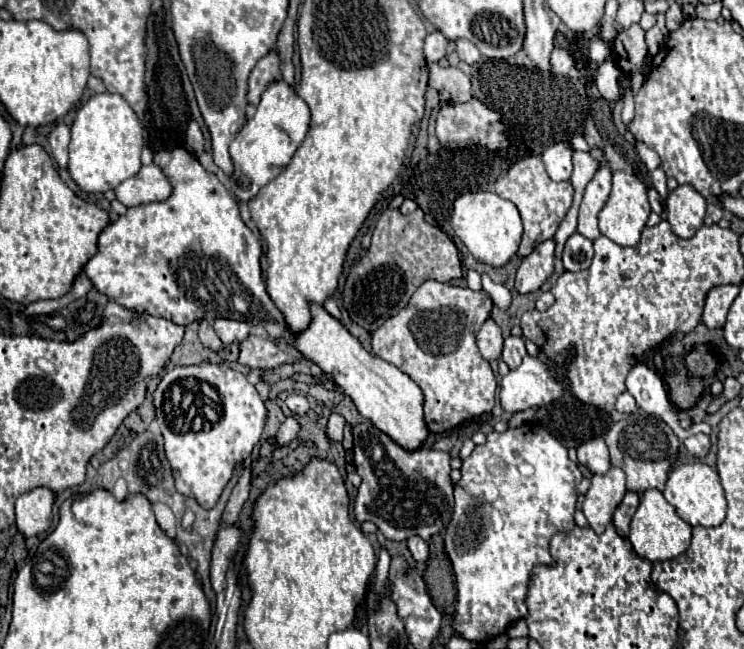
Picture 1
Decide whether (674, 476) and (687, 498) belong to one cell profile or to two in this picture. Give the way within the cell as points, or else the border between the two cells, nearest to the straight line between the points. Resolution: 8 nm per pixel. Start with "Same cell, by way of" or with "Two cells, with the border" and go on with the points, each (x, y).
Same cell, by way of (677, 488)

